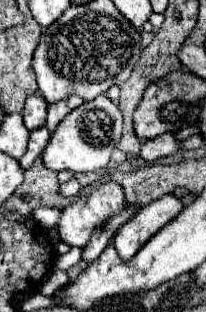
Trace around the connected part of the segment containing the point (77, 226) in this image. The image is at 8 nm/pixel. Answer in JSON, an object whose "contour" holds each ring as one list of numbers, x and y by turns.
{"contour":[[104,183,88,197,72,203,62,211,58,233,60,239,72,247,86,247,92,233,98,231,110,217,126,207,124,187,118,183]]}

